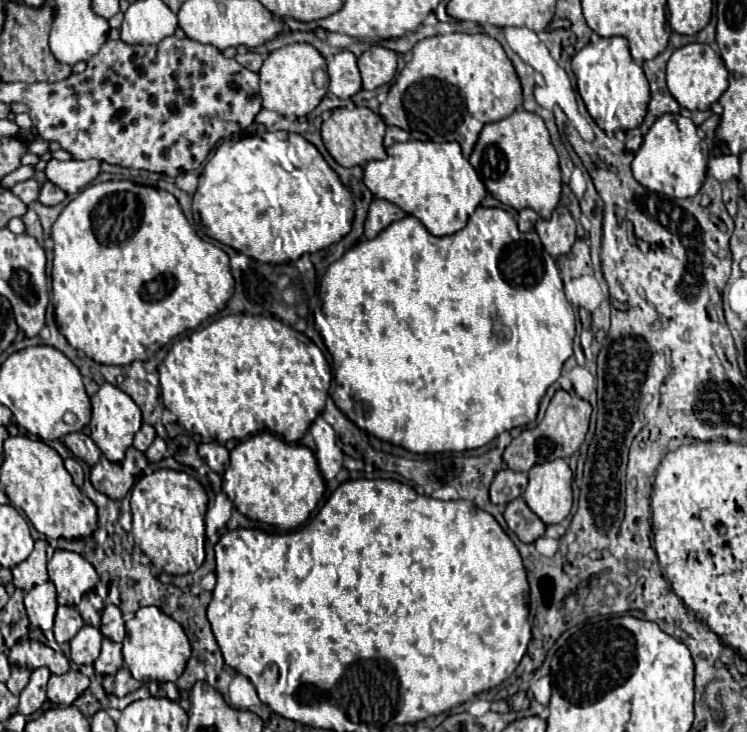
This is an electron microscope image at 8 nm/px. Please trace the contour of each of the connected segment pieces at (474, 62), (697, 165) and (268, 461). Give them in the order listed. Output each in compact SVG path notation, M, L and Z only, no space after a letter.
M449 34L449 36L431 36L413 46L413 58L397 76L395 84L389 90L387 100L381 104L379 112L389 126L403 128L415 140L431 140L431 142L459 142L465 158L469 158L479 132L485 124L497 122L501 118L511 116L521 104L521 82L517 72L507 58L503 46L487 36L487 34Z
M681 114L661 116L645 134L643 144L631 164L633 176L647 190L663 192L669 198L689 198L695 196L707 176L707 156L701 150L701 138L697 136L697 126Z
M263 432L239 442L231 450L231 464L223 474L223 492L249 520L267 522L289 532L309 520L325 492L325 482L307 446L289 444L275 434Z

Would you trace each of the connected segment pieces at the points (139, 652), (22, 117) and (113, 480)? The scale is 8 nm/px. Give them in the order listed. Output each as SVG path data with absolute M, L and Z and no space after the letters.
M155 606L141 608L133 618L125 622L127 636L123 640L123 658L135 680L157 680L157 682L175 682L187 660L191 658L189 640L179 622L161 612Z
M17 114L15 122L17 122L17 126L21 128L21 134L19 134L19 136L21 136L23 140L33 142L33 140L35 140L35 136L33 136L33 134L29 134L29 128L31 128L31 118L29 118L29 114Z
M130 447L124 462L109 462L107 458L101 458L91 468L91 484L95 490L103 492L105 496L113 500L121 500L131 490L135 476L141 472L140 468L146 468L148 464L143 452Z

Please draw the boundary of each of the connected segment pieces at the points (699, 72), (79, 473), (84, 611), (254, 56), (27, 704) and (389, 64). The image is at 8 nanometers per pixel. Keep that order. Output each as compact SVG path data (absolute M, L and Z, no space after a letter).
M687 44L673 52L667 62L667 88L673 98L687 110L709 110L727 90L727 68L721 56L709 44Z
M67 458L65 460L65 468L73 476L73 482L81 488L83 486L83 468L81 468L81 464L75 458Z
M94 591L86 593L77 606L85 624L99 627L101 624L101 611L104 608L103 599Z
M249 50L249 52L243 54L243 56L237 54L235 60L241 62L241 66L245 66L245 68L249 68L249 70L253 70L253 72L259 72L259 68L261 68L261 64L263 64L263 58L261 58L257 52L253 52L253 50Z
M37 668L31 674L29 684L25 686L25 690L19 696L19 712L21 714L33 714L43 706L43 702L47 698L45 696L45 688L47 688L49 676L51 676L49 668Z
M371 46L359 56L359 70L365 90L375 90L393 80L397 72L397 54L383 46Z

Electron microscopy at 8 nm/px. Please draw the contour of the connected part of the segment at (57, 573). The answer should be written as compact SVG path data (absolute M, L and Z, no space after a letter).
M55 550L47 562L47 570L63 606L77 606L81 596L99 580L95 568L81 554L69 550Z

